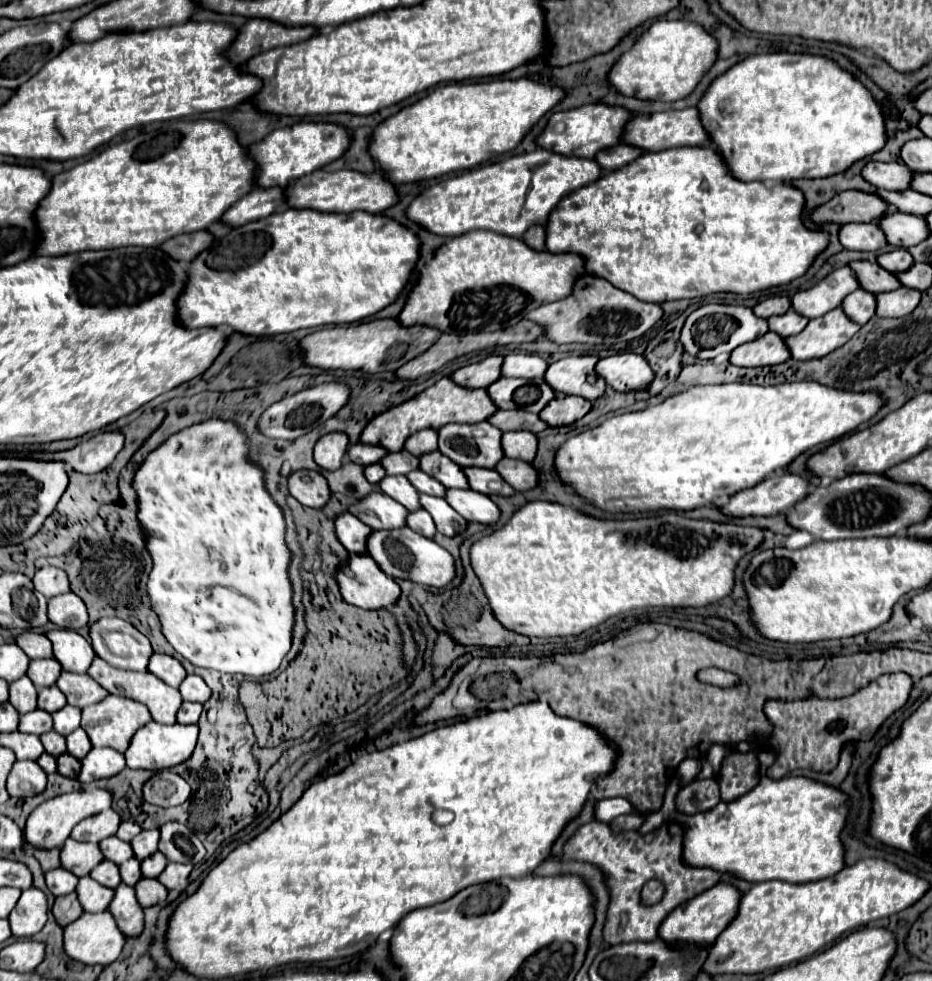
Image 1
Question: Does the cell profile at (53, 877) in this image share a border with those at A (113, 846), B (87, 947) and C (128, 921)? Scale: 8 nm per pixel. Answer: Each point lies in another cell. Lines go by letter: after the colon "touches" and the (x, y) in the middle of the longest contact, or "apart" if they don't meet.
A: apart
B: apart
C: apart

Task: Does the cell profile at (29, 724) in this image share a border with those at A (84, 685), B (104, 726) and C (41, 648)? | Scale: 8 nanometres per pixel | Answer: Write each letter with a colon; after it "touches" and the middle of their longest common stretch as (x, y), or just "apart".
A: apart
B: apart
C: apart

